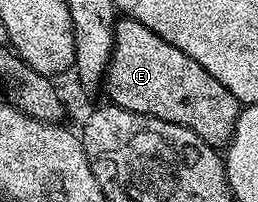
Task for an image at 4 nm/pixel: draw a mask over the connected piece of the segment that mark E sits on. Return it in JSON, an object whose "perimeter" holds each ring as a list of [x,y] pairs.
{"perimeter":[[[127,16],[114,22],[114,50],[106,69],[105,89],[110,96],[107,98],[122,109],[188,127],[204,143],[215,147],[229,145],[238,122],[240,102],[220,79],[212,79],[180,47],[172,47],[160,35],[148,31],[144,23],[136,23],[136,19]]]}

